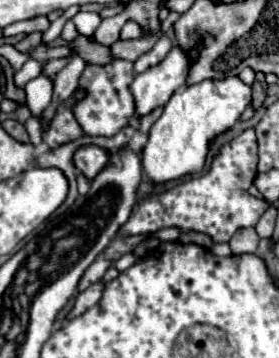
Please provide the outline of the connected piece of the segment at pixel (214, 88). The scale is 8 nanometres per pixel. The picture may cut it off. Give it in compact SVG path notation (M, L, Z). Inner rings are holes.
M225 77L223 81L205 79L201 83L177 89L149 131L149 141L141 155L147 177L155 183L165 183L189 173L199 173L205 165L209 141L217 133L233 127L249 103L251 85L243 83L239 77Z

